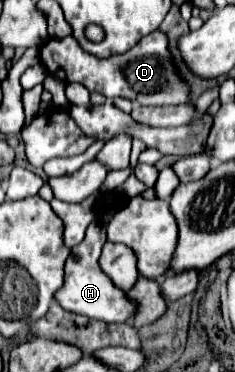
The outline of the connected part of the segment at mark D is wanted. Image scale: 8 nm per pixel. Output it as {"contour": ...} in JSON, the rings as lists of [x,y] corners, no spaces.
{"contour":[[[156,30],[150,36],[144,36],[130,52],[122,56],[112,56],[108,60],[98,60],[88,52],[78,48],[78,42],[72,36],[66,38],[50,38],[40,48],[40,62],[48,70],[48,74],[64,80],[64,82],[80,82],[90,92],[100,92],[106,98],[124,96],[142,106],[162,106],[162,104],[182,104],[188,100],[188,86],[180,80],[170,52],[166,34]]]}

